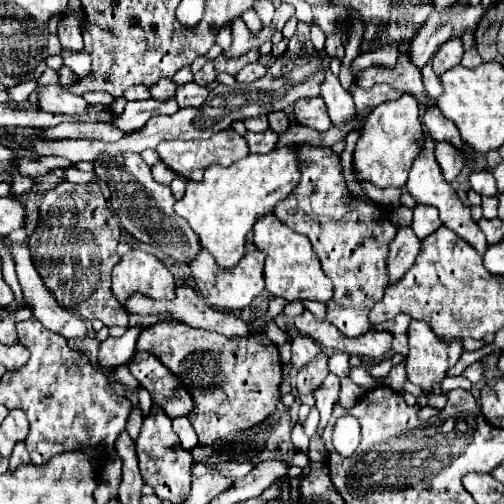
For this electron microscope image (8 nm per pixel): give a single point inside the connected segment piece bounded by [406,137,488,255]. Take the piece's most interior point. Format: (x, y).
(426, 184)

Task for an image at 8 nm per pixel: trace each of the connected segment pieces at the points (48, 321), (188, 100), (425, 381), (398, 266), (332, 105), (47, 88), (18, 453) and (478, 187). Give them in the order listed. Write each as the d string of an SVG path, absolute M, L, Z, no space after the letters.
M8 243L8 251L16 263L16 277L20 281L24 299L32 309L32 315L46 327L68 339L84 337L86 323L74 313L56 303L52 293L42 283L42 277L34 269L26 243Z
M186 83L176 89L176 101L180 107L200 107L208 97L208 89L196 83Z
M412 319L408 331L410 353L406 359L406 377L418 385L424 393L432 393L436 385L442 385L448 369L462 355L462 341L440 341L432 329Z
M400 227L394 241L390 243L390 253L386 257L386 271L390 283L400 281L404 273L414 265L414 259L420 251L420 239L410 227Z
M326 69L326 77L322 81L320 97L324 99L334 125L338 125L338 123L354 117L354 113L356 113L354 99L350 97L348 91L342 89L342 85L338 81L338 75L334 75L330 69Z
M46 69L36 83L38 83L38 87L36 87L38 105L42 111L66 113L66 115L76 115L76 113L86 111L88 103L80 95L74 95L62 87L62 83L58 79L58 71Z
M18 443L12 451L12 457L10 457L10 471L18 469L20 465L26 465L26 463L30 463L30 455L26 453L26 445Z
M474 171L470 173L470 185L476 193L480 193L482 197L494 197L496 195L496 181L494 175L488 171Z

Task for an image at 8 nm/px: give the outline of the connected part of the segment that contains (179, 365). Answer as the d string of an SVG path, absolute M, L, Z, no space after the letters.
M160 321L142 329L138 337L138 351L148 351L158 357L174 375L182 379L184 387L194 397L198 415L190 415L190 421L198 433L200 445L212 445L216 439L222 439L232 431L246 431L260 425L276 411L280 401L282 363L278 347L264 333L250 333L250 337L222 337L220 333L206 333L204 329L194 329L180 321Z

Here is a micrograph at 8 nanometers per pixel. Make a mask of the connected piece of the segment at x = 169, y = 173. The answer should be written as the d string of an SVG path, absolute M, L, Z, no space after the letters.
M158 161L158 163L152 167L152 173L154 173L154 179L156 179L158 183L162 183L162 185L170 185L172 179L176 177L176 173L174 173L170 167L166 167L162 161Z

